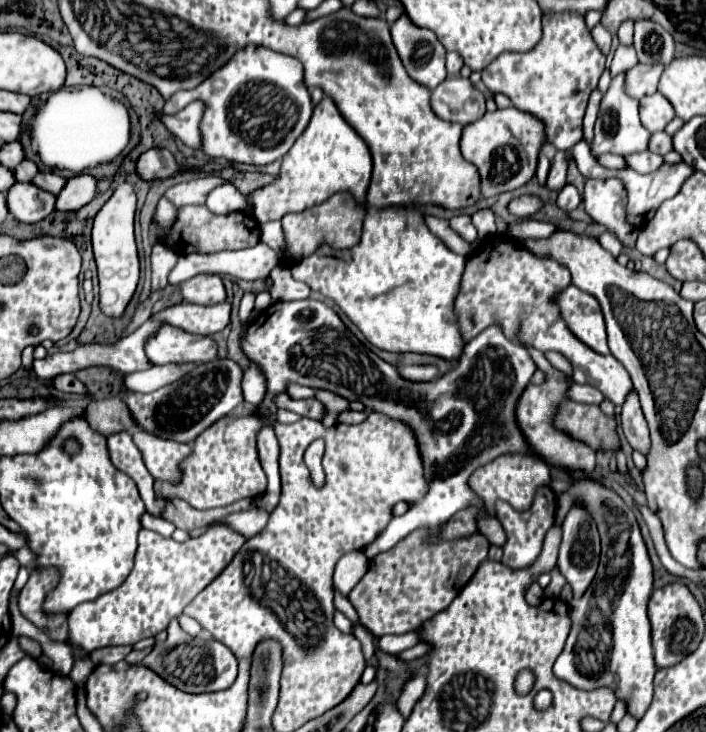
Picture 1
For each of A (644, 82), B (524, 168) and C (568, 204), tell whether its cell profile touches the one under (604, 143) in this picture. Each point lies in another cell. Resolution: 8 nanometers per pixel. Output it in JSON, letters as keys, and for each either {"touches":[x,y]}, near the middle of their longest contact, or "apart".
{"A":{"touches":[626,92]},"B":"apart","C":"apart"}

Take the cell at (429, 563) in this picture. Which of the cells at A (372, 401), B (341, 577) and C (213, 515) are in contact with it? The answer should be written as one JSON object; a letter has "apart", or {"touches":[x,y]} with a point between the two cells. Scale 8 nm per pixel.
{"A":{"touches":[403,538]},"B":{"touches":[359,579]},"C":"apart"}

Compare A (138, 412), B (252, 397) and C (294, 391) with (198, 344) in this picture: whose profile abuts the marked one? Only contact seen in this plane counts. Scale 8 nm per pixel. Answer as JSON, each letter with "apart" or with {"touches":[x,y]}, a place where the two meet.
{"A":{"touches":[203,362]},"B":"apart","C":"apart"}

